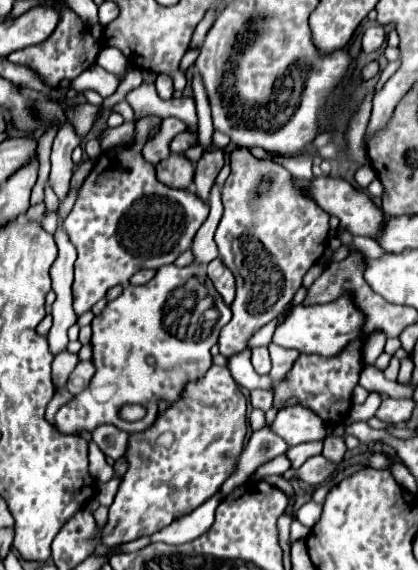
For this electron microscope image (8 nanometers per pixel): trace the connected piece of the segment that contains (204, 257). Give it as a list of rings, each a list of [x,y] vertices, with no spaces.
[[[212,187],[210,193],[210,215],[204,221],[204,225],[198,229],[194,243],[192,243],[192,251],[196,253],[196,261],[200,261],[202,265],[208,265],[212,259],[218,257],[218,245],[214,241],[214,233],[216,227],[220,223],[222,217],[222,199],[220,199],[220,189]]]

